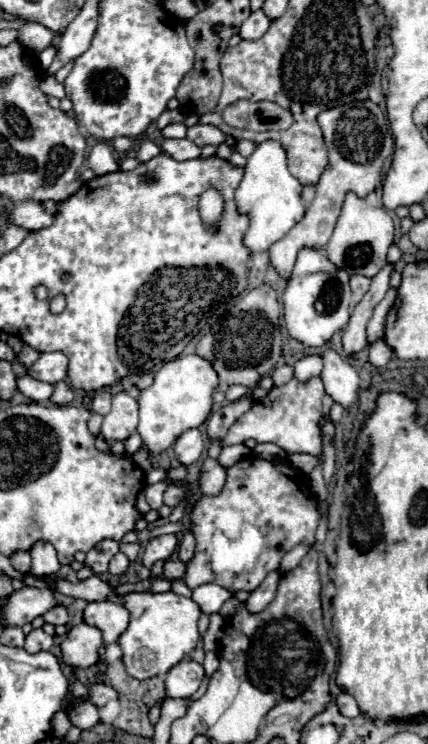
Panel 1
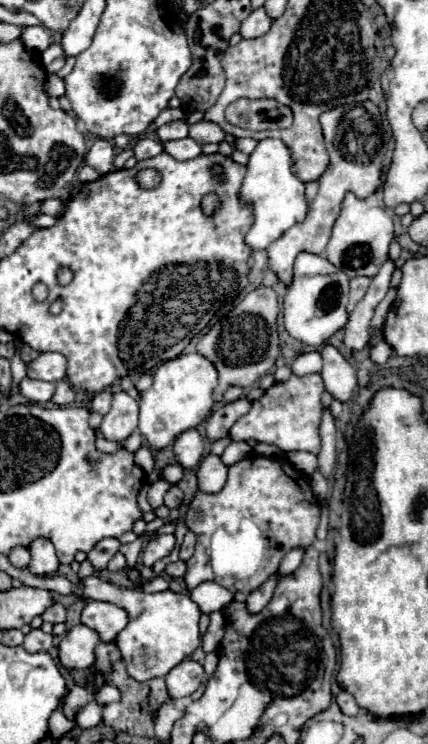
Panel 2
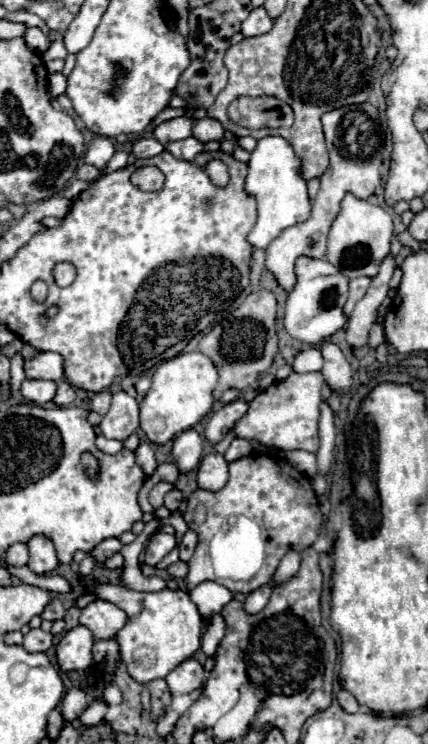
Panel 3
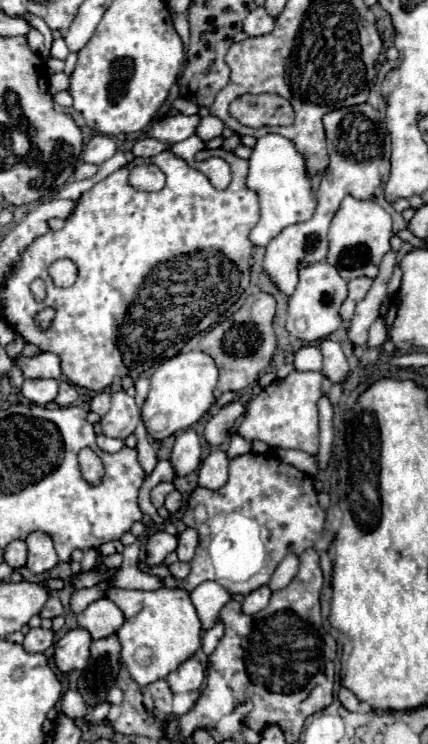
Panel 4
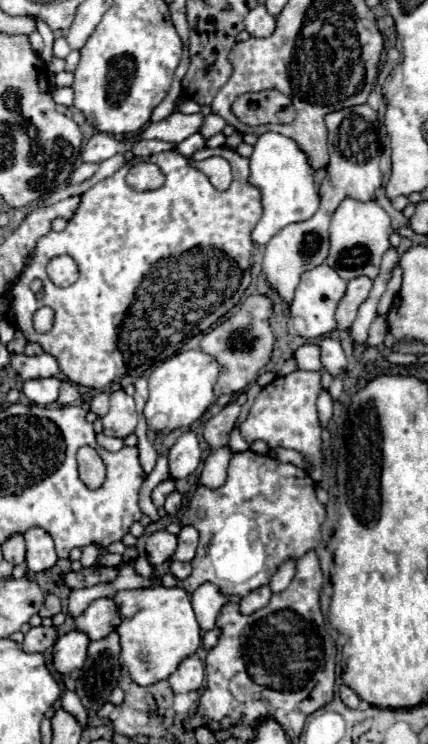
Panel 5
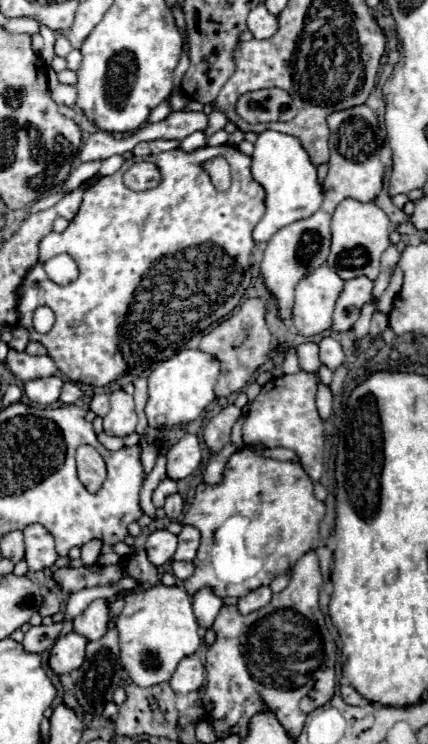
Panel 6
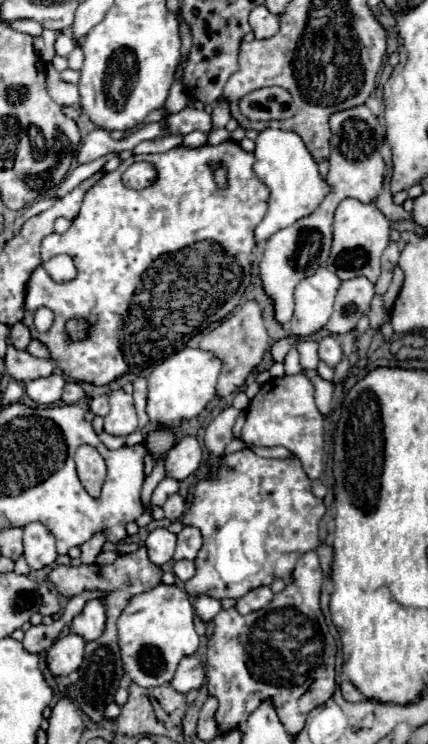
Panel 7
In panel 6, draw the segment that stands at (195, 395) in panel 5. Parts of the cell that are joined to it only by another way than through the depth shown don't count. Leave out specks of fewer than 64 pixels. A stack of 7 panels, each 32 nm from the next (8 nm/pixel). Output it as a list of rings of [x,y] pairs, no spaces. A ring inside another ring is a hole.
[[[182,350],[164,360],[148,376],[148,404],[144,408],[148,426],[172,428],[196,420],[210,402],[216,400],[214,384],[218,380],[220,362],[202,350]]]

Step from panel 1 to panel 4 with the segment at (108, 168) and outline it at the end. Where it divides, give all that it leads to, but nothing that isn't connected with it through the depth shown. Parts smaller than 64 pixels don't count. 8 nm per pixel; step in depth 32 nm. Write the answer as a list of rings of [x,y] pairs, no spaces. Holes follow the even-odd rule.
[[[96,134],[86,150],[84,150],[84,162],[90,162],[90,164],[104,164],[110,156],[114,156],[114,152],[118,152],[118,146],[116,146],[116,140],[108,138],[108,136],[102,136],[102,134]]]

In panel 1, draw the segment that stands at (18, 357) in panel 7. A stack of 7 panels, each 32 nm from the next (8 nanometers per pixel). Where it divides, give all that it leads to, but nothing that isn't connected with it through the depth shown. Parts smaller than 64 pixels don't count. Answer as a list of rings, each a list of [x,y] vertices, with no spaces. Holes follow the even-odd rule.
[[[42,352],[36,364],[32,364],[28,370],[32,378],[50,384],[66,380],[66,372],[68,372],[68,358],[62,352]]]

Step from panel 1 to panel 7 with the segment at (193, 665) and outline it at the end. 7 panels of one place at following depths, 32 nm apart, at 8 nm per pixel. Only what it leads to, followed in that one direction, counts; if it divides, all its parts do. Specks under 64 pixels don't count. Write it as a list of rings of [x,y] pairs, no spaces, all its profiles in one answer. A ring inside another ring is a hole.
[[[186,656],[180,664],[178,670],[172,678],[172,688],[176,688],[176,692],[186,694],[190,690],[198,690],[204,684],[204,666],[200,662],[198,656]]]

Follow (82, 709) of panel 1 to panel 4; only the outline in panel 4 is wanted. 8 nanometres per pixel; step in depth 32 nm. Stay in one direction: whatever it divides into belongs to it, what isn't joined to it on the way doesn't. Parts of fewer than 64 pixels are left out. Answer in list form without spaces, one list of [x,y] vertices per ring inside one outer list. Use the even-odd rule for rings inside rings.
[[[108,702],[96,704],[96,706],[92,706],[92,708],[86,712],[84,720],[86,720],[86,722],[102,722],[102,720],[106,718],[108,710],[110,710],[110,704],[108,704]]]

